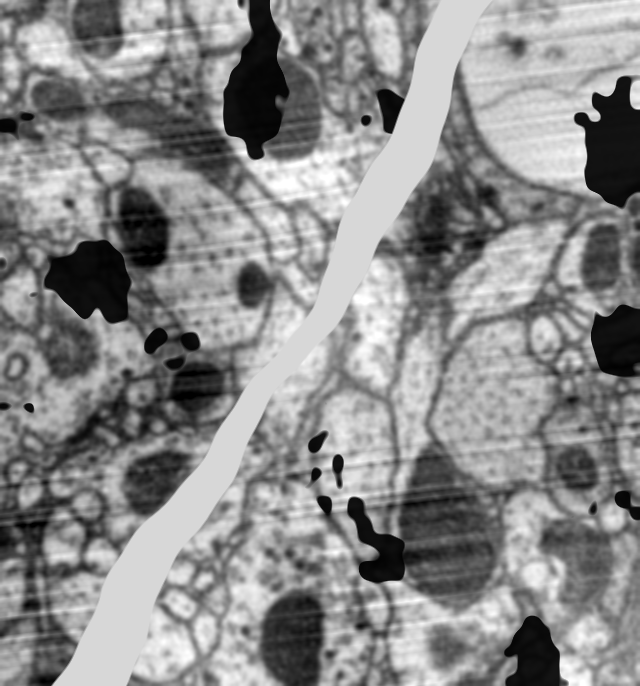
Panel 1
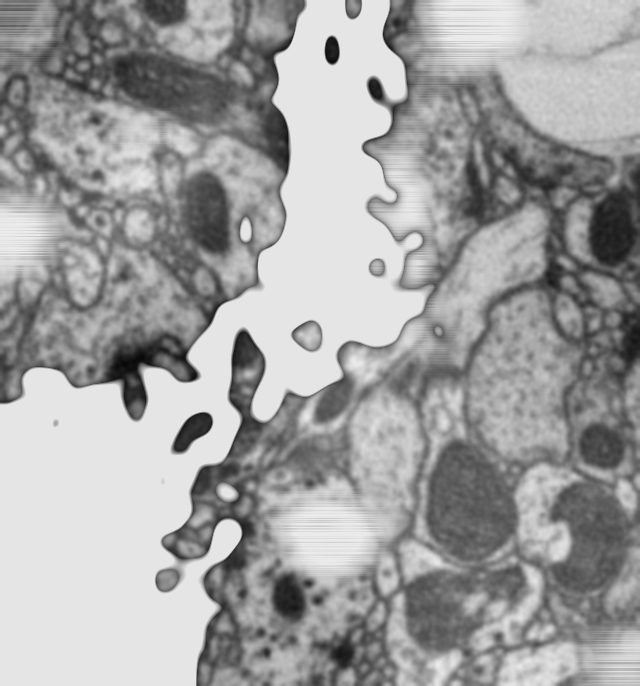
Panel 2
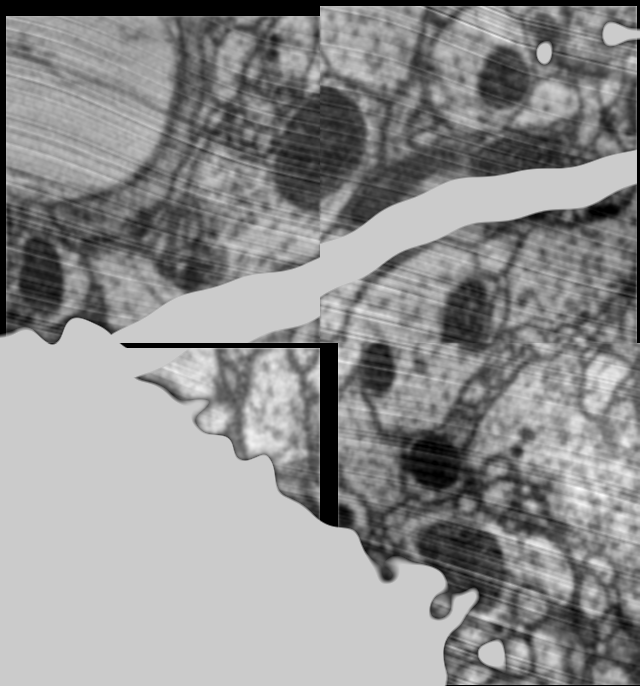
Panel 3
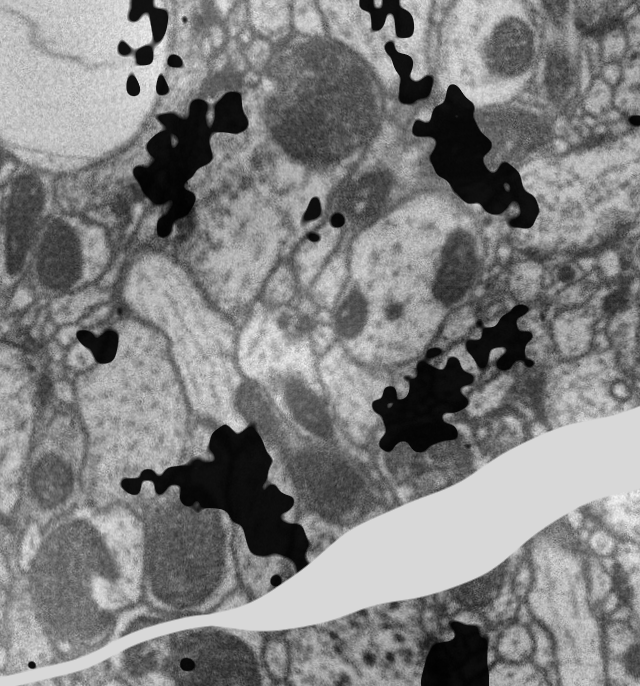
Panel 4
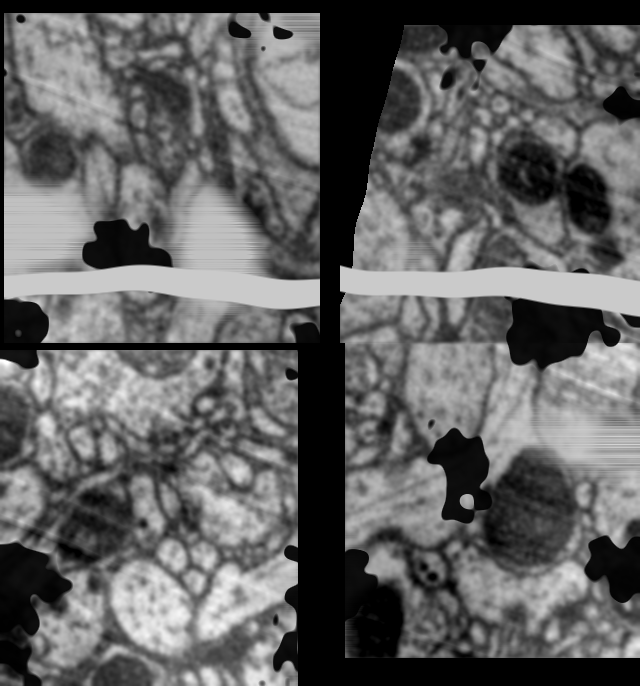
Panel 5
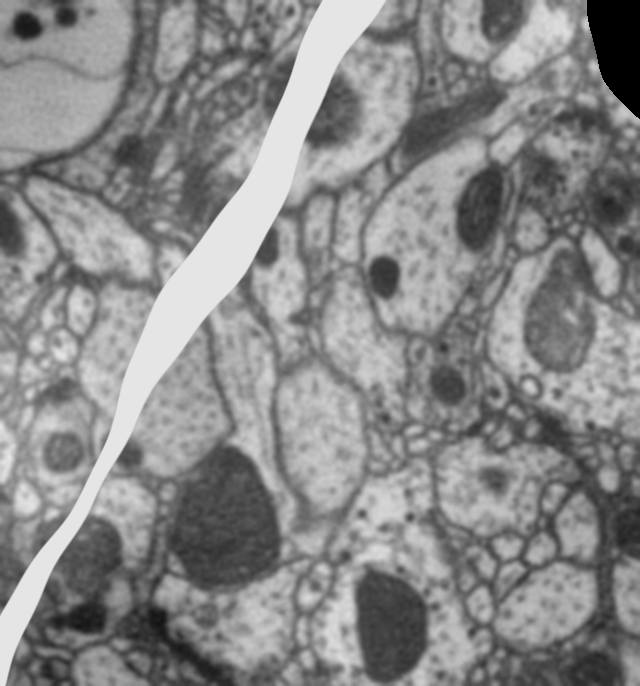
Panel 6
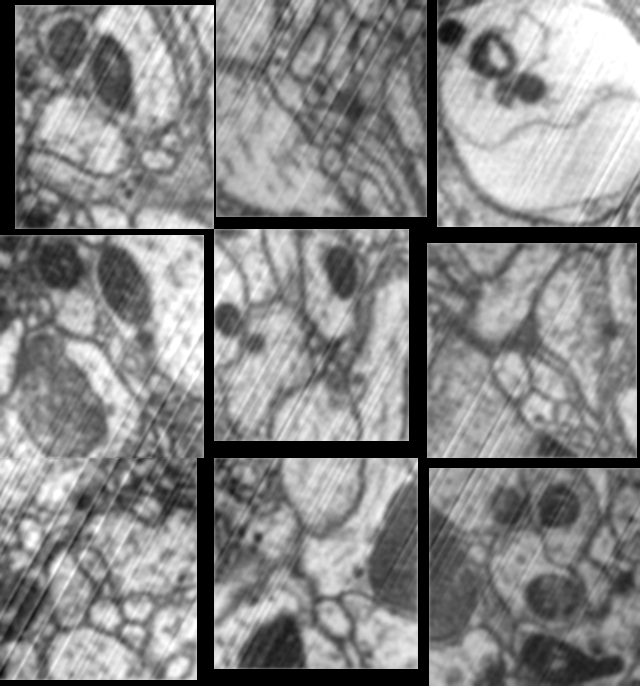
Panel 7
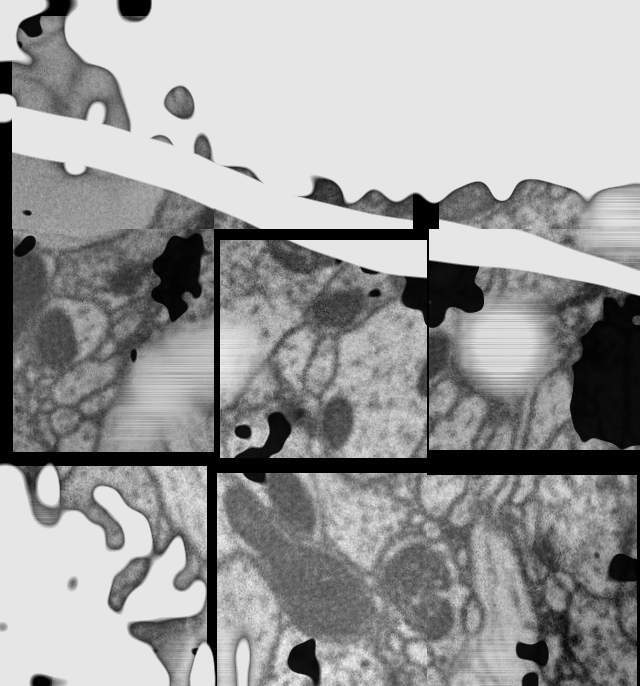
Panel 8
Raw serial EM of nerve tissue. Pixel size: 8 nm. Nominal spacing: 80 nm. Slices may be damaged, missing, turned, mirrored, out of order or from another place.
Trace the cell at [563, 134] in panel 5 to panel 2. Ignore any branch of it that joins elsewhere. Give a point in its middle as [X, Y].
[185, 142]

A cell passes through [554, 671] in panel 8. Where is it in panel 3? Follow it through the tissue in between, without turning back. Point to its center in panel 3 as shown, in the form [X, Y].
[592, 598]

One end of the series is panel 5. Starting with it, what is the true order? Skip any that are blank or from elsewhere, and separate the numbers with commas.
5, 7, 6, 1, 3, 2, 4, 8

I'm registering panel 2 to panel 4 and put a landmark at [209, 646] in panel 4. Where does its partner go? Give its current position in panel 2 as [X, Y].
[449, 586]

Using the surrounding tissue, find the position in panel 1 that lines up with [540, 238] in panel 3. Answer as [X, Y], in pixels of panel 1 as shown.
[69, 152]

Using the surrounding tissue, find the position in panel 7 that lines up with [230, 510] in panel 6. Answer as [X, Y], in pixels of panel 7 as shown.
[413, 540]

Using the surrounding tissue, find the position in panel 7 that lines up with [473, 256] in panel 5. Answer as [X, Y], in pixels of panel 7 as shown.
[13, 351]

